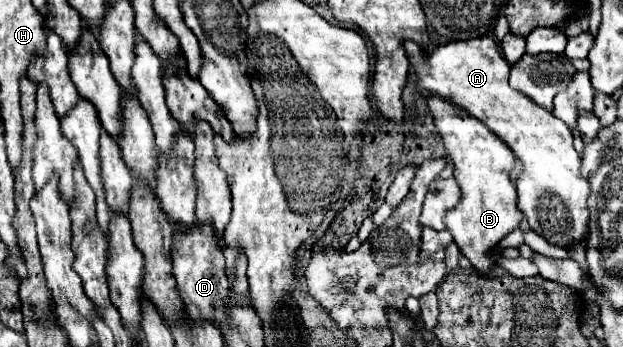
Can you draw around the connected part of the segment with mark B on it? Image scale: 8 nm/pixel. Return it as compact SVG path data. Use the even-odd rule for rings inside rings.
M438 95L430 97L428 105L436 129L442 135L446 151L454 163L454 179L462 189L460 205L448 211L444 219L446 229L454 237L460 253L468 257L474 269L486 277L486 273L490 273L490 269L496 265L500 241L518 229L522 221L522 215L516 209L516 185L510 181L510 171L514 169L516 157L496 133L492 133L482 121L464 109Z

